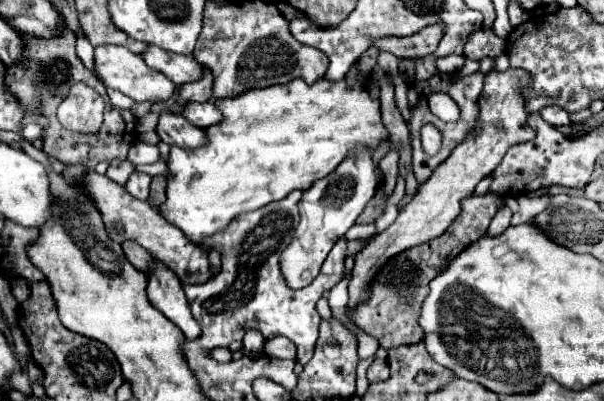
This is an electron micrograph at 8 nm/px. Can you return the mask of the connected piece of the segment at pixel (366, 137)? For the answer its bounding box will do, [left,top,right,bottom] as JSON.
[157,79,387,243]

